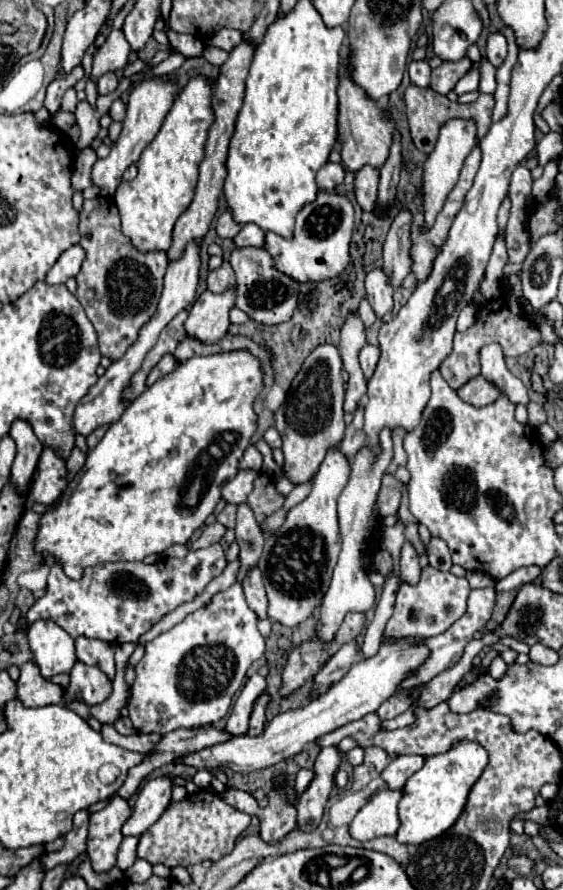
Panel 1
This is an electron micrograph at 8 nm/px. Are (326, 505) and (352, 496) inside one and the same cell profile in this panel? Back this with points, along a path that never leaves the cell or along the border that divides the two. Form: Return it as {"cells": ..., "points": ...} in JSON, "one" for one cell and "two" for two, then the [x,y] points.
{"cells":"two","points":[[330,585],[342,545],[338,526],[338,500],[339,495],[347,486],[349,480],[351,472],[350,462]]}

